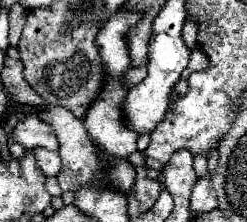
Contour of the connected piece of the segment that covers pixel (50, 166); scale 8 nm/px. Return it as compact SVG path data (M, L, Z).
M37 148L35 150L35 158L43 170L45 176L57 176L59 170L61 170L61 158L57 152L49 152L49 150L43 150L43 148Z

